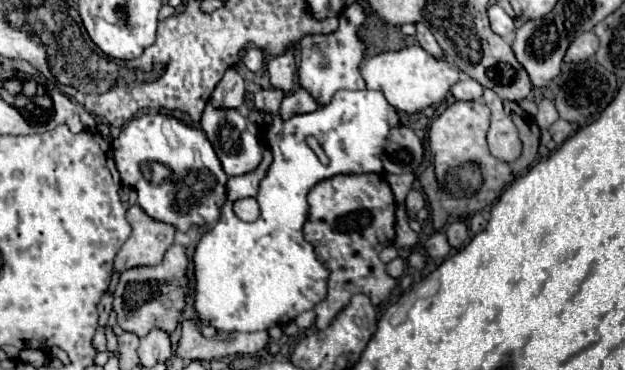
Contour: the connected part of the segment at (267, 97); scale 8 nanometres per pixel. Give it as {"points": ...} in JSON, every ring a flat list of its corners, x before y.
{"points":[[267,88,261,94,255,94,255,108,261,114,275,116,275,112,279,112,279,108,281,108,281,100,283,100,283,92,281,90]]}

